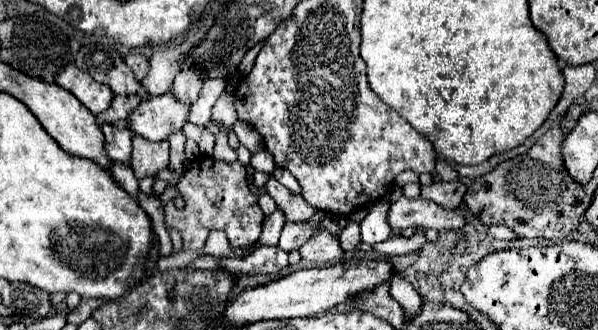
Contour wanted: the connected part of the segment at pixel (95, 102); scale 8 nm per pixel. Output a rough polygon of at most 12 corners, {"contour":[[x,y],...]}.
{"contour":[[69,64],[57,84],[95,116],[111,106],[113,92]]}

